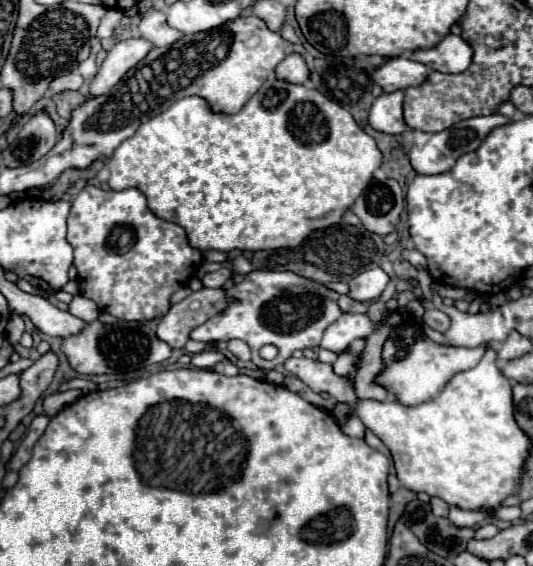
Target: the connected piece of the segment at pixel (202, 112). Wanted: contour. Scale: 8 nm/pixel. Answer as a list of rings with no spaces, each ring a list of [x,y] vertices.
[[[269,78],[249,98],[249,102],[241,108],[241,112],[231,116],[211,112],[207,102],[199,96],[177,100],[169,110],[141,124],[139,130],[113,152],[109,184],[113,190],[125,190],[125,188],[141,190],[149,200],[151,212],[161,220],[181,224],[181,228],[185,228],[187,232],[189,244],[197,250],[219,250],[219,252],[229,252],[235,248],[237,250],[277,250],[277,248],[295,248],[297,244],[301,244],[301,240],[305,240],[317,228],[329,228],[333,224],[339,224],[345,210],[349,210],[355,204],[357,196],[369,186],[369,180],[373,178],[373,172],[381,166],[381,162],[383,162],[383,154],[379,152],[375,140],[357,126],[357,122],[345,108],[331,102],[317,90],[309,90],[299,84],[289,84],[277,78]]]

